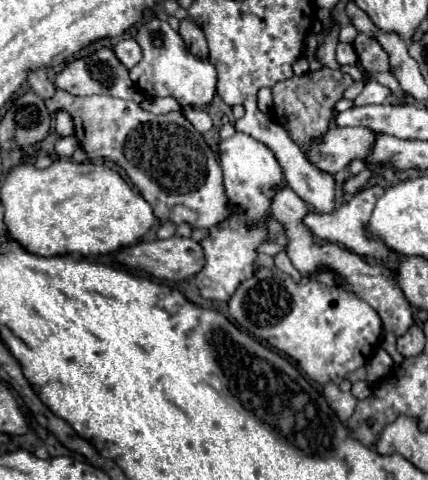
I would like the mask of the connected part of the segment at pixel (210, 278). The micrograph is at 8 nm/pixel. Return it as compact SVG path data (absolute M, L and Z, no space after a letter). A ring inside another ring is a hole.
M236 133L230 139L220 141L220 167L224 173L224 189L230 205L236 207L232 215L208 229L208 237L200 241L206 257L206 265L196 273L196 285L204 299L228 301L238 285L254 275L254 261L258 257L258 245L270 243L272 235L266 225L270 217L272 199L278 193L276 185L282 185L284 175L276 155L260 141Z

